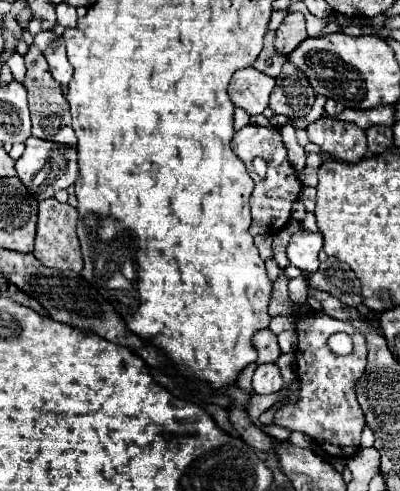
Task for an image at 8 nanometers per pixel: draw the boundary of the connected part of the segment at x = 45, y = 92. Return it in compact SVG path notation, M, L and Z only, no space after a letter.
M25 59L27 75L25 75L25 87L27 87L27 99L29 99L29 111L33 121L33 137L47 139L53 143L61 143L67 147L75 147L75 131L71 129L71 113L69 103L61 91L61 85L51 77L49 65L45 59Z

